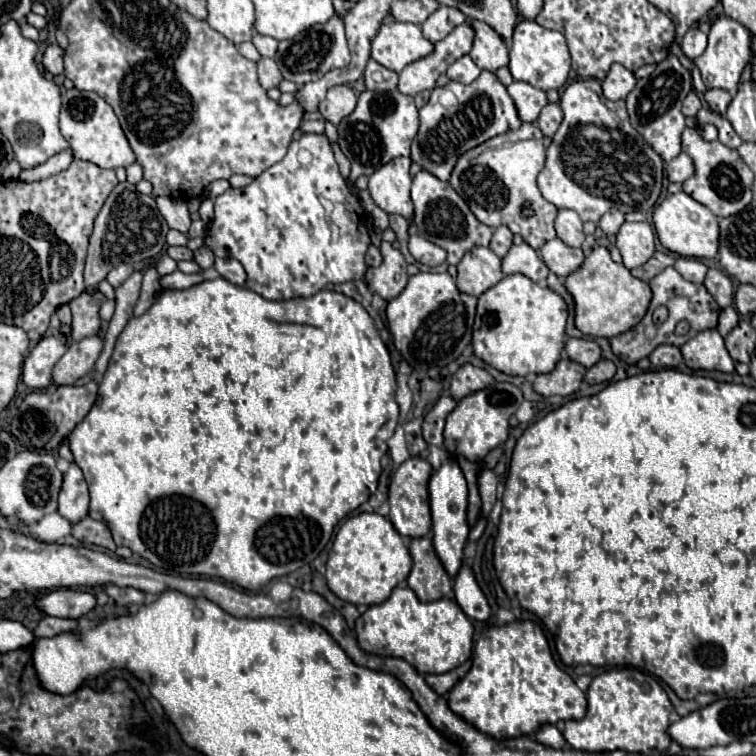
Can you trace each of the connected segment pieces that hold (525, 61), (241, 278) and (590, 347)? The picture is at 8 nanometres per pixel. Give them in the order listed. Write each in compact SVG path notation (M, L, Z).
M521 20L513 32L513 44L509 50L509 70L515 80L527 82L541 90L559 90L569 76L571 70L571 54L565 42L565 36L555 30L547 30L539 26L535 20Z
M215 258L213 268L229 282L243 286L245 284L245 270L237 260L223 260L223 258Z
M571 338L565 344L565 352L567 352L567 356L571 360L583 364L585 368L595 366L603 358L599 344L593 342L593 340L589 340L589 338Z

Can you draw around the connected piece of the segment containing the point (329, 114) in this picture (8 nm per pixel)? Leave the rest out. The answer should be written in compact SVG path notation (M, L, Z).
M335 86L327 92L327 98L319 104L319 114L323 120L339 126L339 122L355 110L357 96L349 86Z

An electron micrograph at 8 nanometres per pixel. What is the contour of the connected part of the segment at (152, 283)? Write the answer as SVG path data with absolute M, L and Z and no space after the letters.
M150 266L149 270L145 272L143 276L143 288L141 288L141 298L137 300L135 304L135 310L133 310L133 316L141 316L145 310L151 308L155 296L159 294L161 290L161 284L159 284L159 274L155 266Z

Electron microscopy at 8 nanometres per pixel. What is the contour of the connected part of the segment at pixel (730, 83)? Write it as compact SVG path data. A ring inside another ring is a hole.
M721 16L711 24L709 44L707 44L705 52L695 60L707 88L721 88L721 90L727 90L731 94L737 92L741 72L747 66L749 58L753 56L751 40L753 40L753 34L749 32L749 28L745 28L741 22L735 22L735 20L727 18L727 16Z

